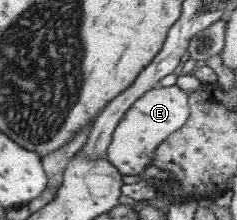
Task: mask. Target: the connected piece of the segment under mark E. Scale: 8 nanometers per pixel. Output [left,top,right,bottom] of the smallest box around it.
[106,84,189,176]

